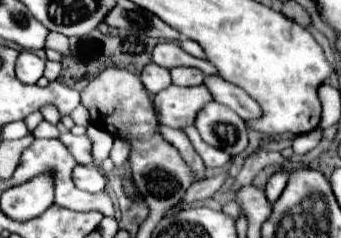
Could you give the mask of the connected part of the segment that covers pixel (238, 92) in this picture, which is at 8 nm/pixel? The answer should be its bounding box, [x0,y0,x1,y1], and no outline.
[204,75,260,119]

